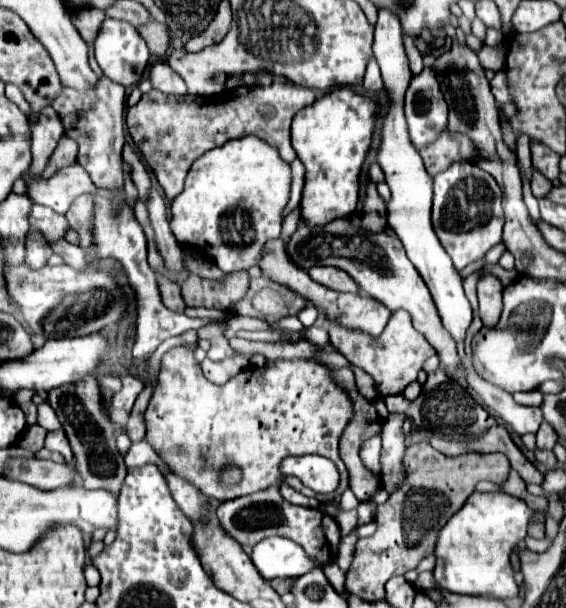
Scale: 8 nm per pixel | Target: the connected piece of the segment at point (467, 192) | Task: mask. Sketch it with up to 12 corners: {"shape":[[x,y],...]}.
{"shape":[[459,159],[433,177],[433,227],[457,271],[501,241],[495,179]]}

